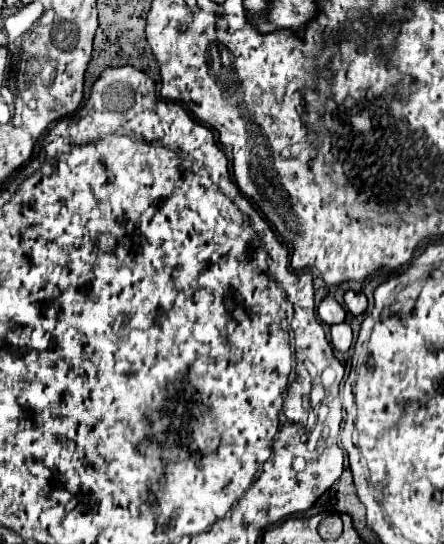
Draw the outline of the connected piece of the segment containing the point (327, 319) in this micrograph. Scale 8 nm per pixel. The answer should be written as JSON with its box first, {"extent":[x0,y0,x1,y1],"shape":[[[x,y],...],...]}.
{"extent":[318,297,346,325],"shape":[[[326,297],[326,299],[318,305],[318,315],[320,315],[320,319],[322,319],[324,323],[334,325],[334,323],[342,323],[342,321],[344,321],[346,311],[344,311],[344,307],[342,307],[338,301],[334,301],[332,297]]]}

